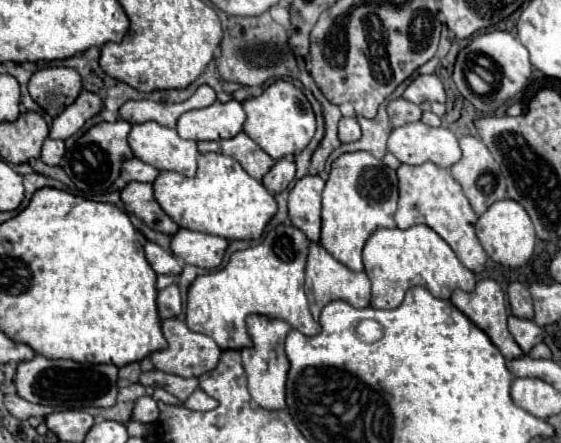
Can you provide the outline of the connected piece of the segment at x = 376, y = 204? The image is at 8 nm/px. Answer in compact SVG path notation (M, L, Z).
M366 151L344 153L332 163L330 177L322 191L322 237L320 245L352 271L362 271L362 247L380 227L396 227L394 213L398 201L396 171Z

